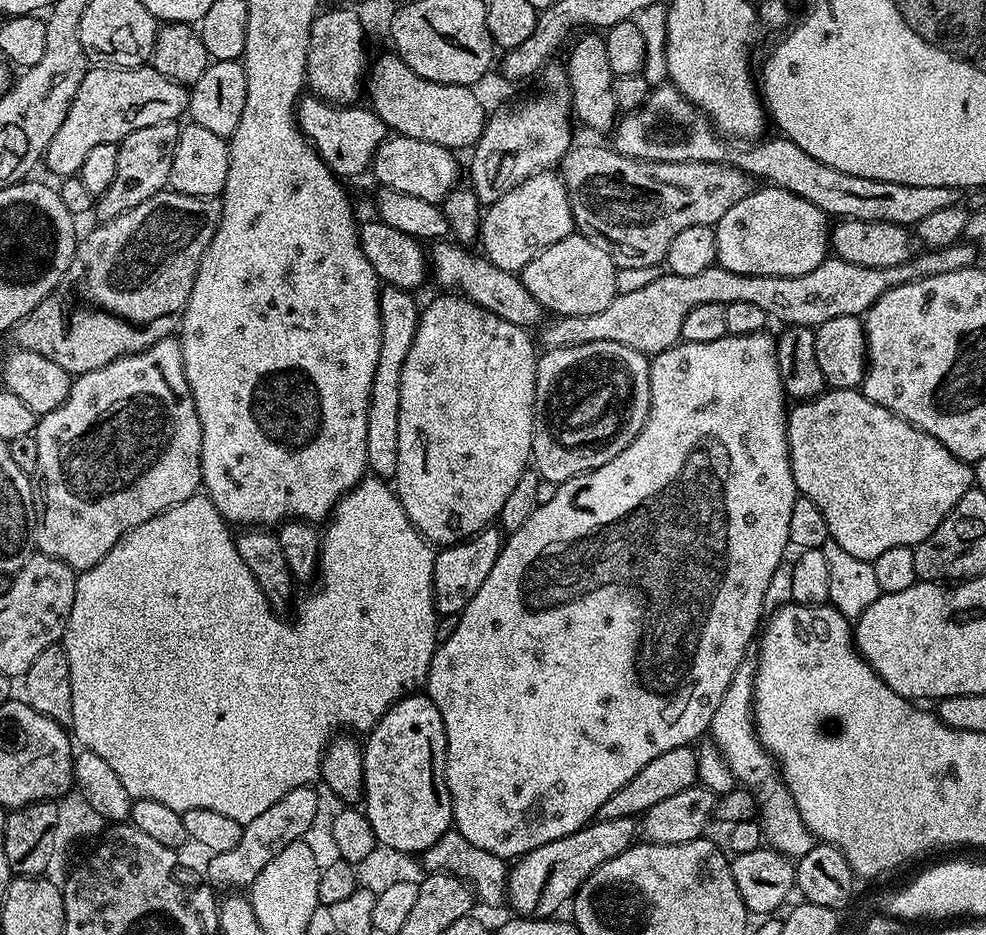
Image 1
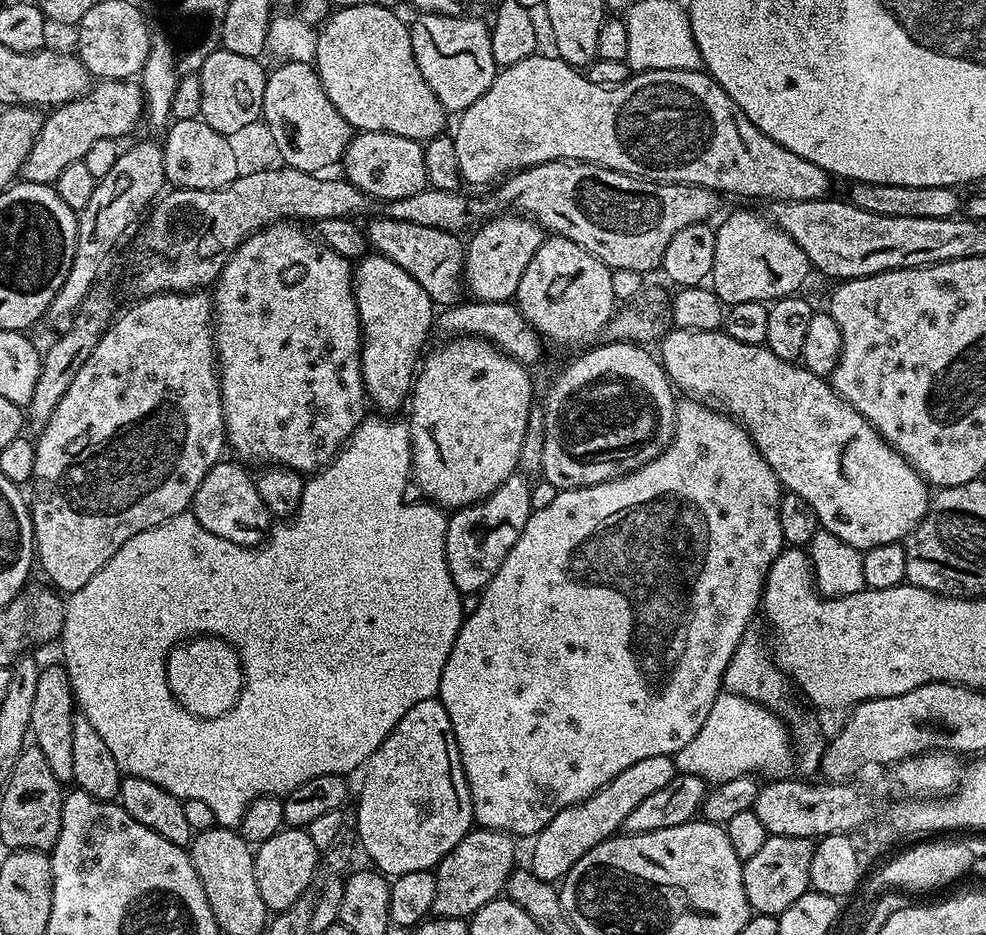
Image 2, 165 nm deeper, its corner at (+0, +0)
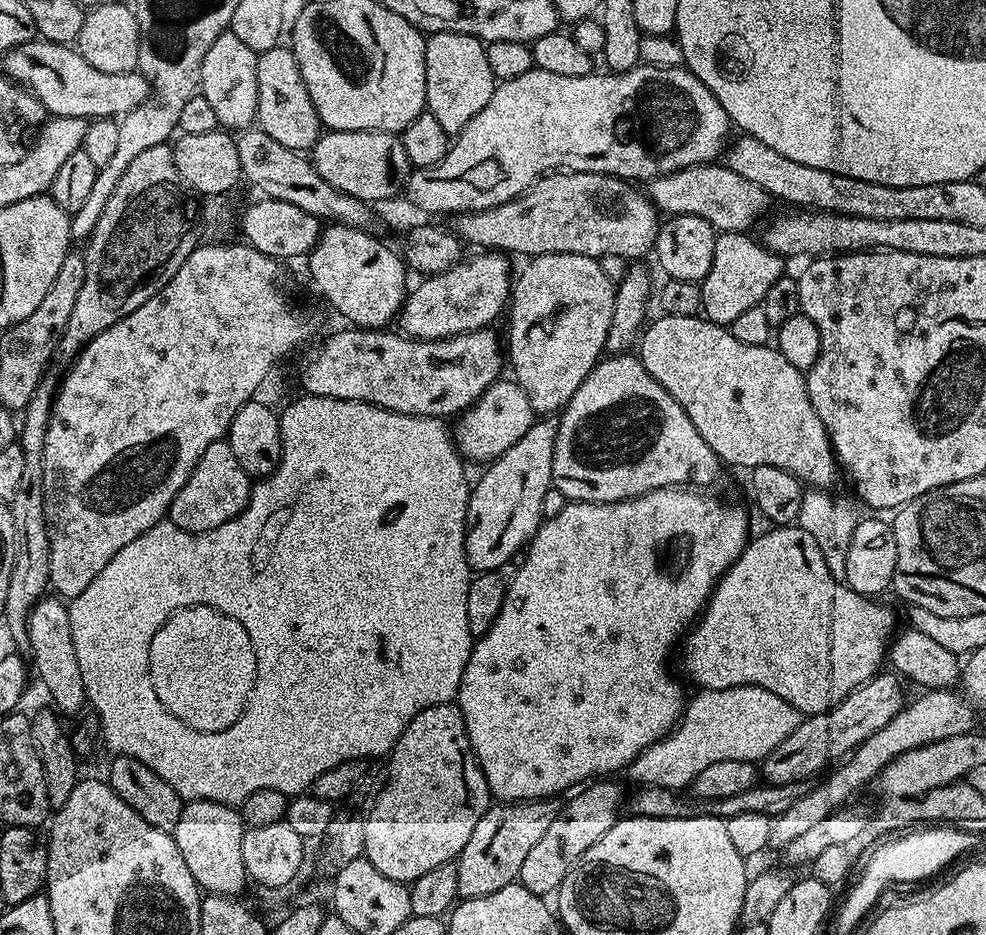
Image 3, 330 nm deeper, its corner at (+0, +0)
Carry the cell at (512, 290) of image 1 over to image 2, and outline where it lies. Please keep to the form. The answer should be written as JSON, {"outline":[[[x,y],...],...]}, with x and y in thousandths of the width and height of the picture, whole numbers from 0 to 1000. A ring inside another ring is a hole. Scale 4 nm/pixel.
{"outline":[[[388,229],[382,230],[382,235],[374,234],[371,240],[371,257],[374,262],[377,261],[382,271],[391,276],[396,276],[396,280],[400,280],[400,284],[408,284],[408,289],[412,289],[412,293],[416,293],[416,297],[420,297],[420,302],[424,302],[424,306],[428,306],[428,310],[432,310],[432,314],[443,326],[457,327],[468,320],[469,305],[471,303],[471,266],[468,253],[460,248],[452,246],[444,246],[436,242],[420,242],[420,237],[404,237],[400,233]]]}

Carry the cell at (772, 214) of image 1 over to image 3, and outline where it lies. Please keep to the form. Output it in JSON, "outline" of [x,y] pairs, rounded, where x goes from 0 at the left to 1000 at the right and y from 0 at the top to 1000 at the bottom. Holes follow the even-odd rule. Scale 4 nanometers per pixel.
{"outline":[[[732,248],[727,251],[724,259],[724,280],[720,280],[720,289],[714,294],[710,304],[710,313],[713,337],[726,347],[741,349],[744,340],[753,336],[753,332],[761,332],[771,326],[777,310],[781,310],[781,306],[785,306],[785,302],[789,302],[789,297],[796,294],[796,279],[781,266],[776,265],[770,256],[762,257],[761,253],[762,251],[754,248]]]}

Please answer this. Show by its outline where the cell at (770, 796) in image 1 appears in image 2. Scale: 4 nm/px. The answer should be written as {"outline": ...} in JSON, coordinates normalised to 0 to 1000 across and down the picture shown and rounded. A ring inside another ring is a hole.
{"outline":[[[766,674],[755,677],[744,695],[744,704],[740,704],[740,712],[736,712],[732,732],[737,739],[748,742],[753,747],[761,747],[769,751],[775,757],[786,761],[801,780],[801,786],[805,797],[805,821],[812,831],[824,832],[831,827],[834,806],[838,795],[836,779],[828,766],[818,766],[813,758],[807,754],[807,749],[799,744],[801,728],[790,709],[779,703],[780,690],[770,680]]]}

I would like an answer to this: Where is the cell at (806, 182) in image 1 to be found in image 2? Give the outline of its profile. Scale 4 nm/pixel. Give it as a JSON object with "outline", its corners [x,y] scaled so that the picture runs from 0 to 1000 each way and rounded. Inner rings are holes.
{"outline":[[[545,58],[538,62],[529,62],[529,66],[508,72],[503,78],[501,88],[485,109],[481,109],[472,120],[466,121],[460,140],[462,159],[465,160],[465,182],[467,191],[474,197],[498,198],[504,190],[512,186],[525,184],[529,180],[541,180],[543,175],[558,173],[559,171],[592,171],[595,175],[605,175],[612,180],[618,180],[624,184],[634,184],[640,188],[646,188],[652,193],[665,193],[669,197],[707,197],[713,201],[721,201],[727,207],[739,205],[742,210],[764,210],[767,214],[782,216],[817,216],[818,214],[835,214],[846,196],[845,189],[834,178],[826,178],[826,173],[817,173],[817,169],[809,169],[805,160],[797,160],[797,156],[789,156],[785,148],[773,143],[757,122],[753,122],[751,114],[728,92],[728,88],[718,80],[717,76],[702,76],[700,74],[659,74],[656,77],[647,77],[638,80],[635,88],[631,88],[626,94],[606,92],[596,86],[591,76],[582,74],[563,58],[551,60]]]}

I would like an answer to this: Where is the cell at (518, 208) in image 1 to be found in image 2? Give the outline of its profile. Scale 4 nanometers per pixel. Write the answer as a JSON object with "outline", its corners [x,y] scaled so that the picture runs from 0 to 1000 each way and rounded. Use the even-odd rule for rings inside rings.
{"outline":[[[507,229],[488,239],[479,250],[480,252],[473,257],[471,266],[470,307],[473,309],[474,316],[480,321],[492,321],[493,323],[518,322],[525,310],[525,302],[529,302],[529,293],[533,293],[533,284],[538,284],[538,276],[542,276],[546,263],[554,255],[552,245],[544,236],[538,235],[533,231]]]}

